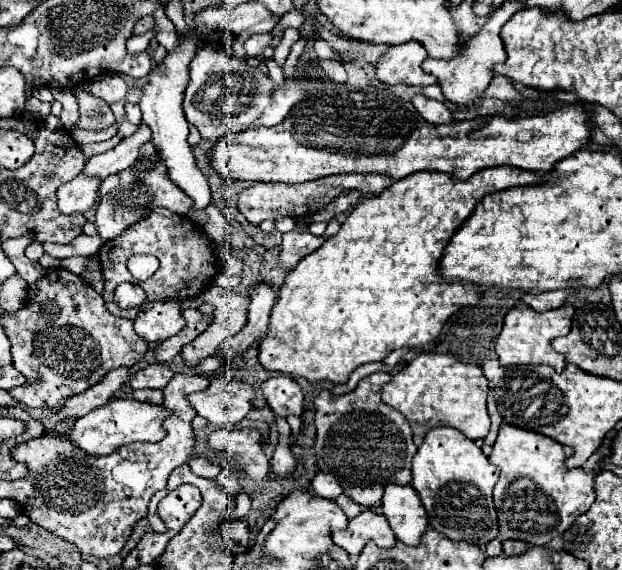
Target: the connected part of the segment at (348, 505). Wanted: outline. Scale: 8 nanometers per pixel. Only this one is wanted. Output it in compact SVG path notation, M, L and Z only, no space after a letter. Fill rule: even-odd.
M341 494L341 496L337 496L337 500L335 500L345 512L347 512L347 516L349 518L355 518L357 514L361 514L363 512L363 508L361 506L357 506L353 500L349 500L345 494Z

